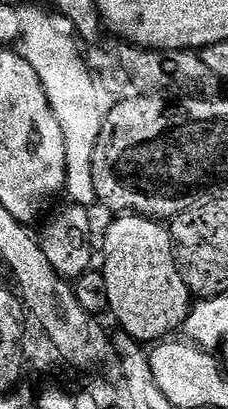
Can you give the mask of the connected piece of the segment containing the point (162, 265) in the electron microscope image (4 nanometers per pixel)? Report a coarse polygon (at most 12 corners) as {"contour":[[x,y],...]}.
{"contour":[[121,214],[105,232],[109,312],[161,342],[191,307],[164,223]]}

